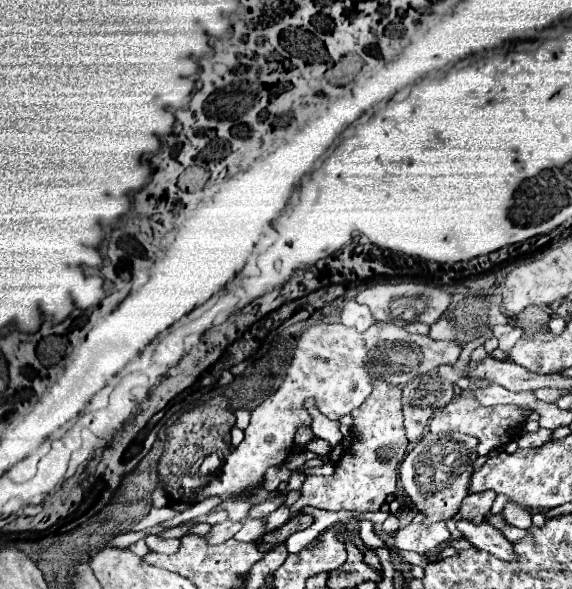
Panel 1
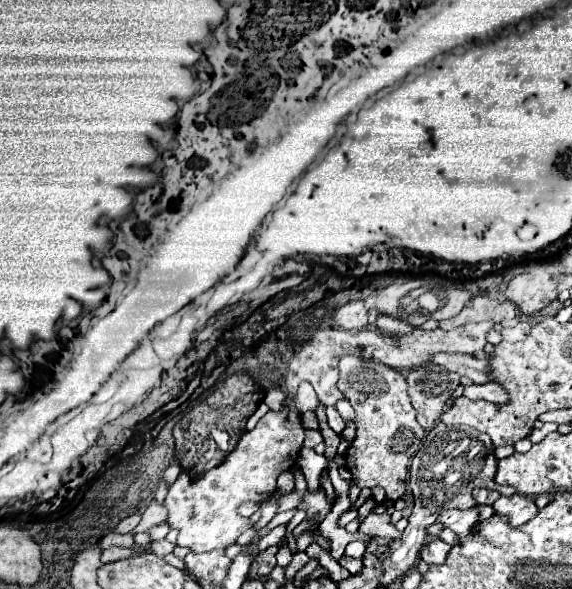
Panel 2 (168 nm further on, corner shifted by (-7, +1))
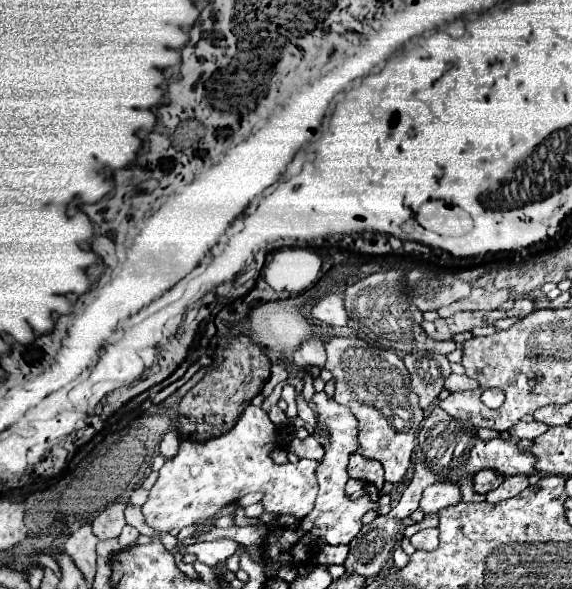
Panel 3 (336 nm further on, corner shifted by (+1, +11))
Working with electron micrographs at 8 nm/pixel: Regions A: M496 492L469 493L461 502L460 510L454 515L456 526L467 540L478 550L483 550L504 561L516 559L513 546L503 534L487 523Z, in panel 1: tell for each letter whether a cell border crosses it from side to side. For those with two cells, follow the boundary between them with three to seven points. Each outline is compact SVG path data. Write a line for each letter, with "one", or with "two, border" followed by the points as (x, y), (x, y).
A: two, border (456, 520), (463, 518), (474, 523), (486, 523)

